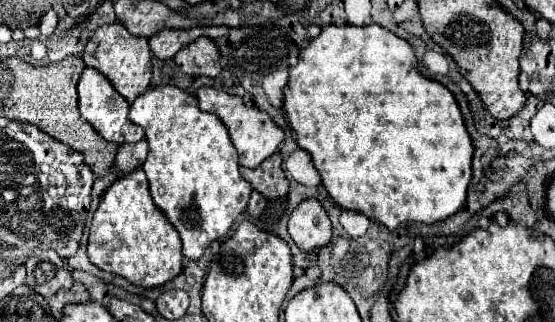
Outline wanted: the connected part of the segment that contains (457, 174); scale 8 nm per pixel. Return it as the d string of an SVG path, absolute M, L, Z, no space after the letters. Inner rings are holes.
M327 25L321 29L321 35L315 37L301 53L297 65L289 69L289 81L287 89L283 89L283 111L287 113L287 121L291 129L297 133L297 145L305 149L311 155L311 161L315 169L321 175L321 183L327 189L329 197L341 207L341 209L351 209L367 215L371 221L383 223L387 229L397 229L405 221L419 221L419 223L437 223L443 221L451 215L455 215L465 199L467 199L467 185L471 181L471 159L473 159L473 145L471 137L465 129L461 111L457 107L455 97L449 93L447 87L441 83L435 83L423 75L419 75L417 69L417 57L413 53L413 47L397 37L395 33L383 29L381 25L365 25L365 27L355 27L355 25Z

